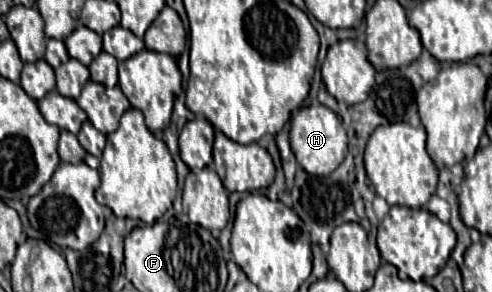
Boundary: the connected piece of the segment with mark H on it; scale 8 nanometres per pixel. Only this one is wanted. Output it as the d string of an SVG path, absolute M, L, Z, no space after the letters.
M325 105L315 107L301 107L291 117L291 131L289 131L291 149L297 157L297 163L309 171L309 175L329 175L341 165L341 159L347 155L347 135L337 119L337 115L327 109Z

